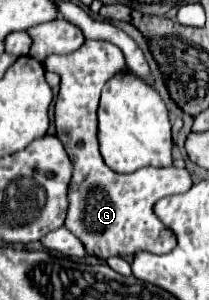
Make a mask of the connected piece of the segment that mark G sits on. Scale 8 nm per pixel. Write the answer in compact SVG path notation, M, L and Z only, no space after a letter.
M62 17L30 27L28 35L32 35L30 57L44 61L46 71L54 71L62 79L54 105L54 125L56 135L62 141L74 167L68 187L68 213L64 227L82 241L88 255L100 259L108 259L112 255L126 257L134 255L136 251L148 251L156 255L172 251L176 247L176 235L154 215L152 207L166 195L188 191L192 187L190 173L178 167L142 167L140 171L120 175L108 169L98 151L96 107L104 83L116 71L126 69L122 51L106 41L84 43L82 31Z

